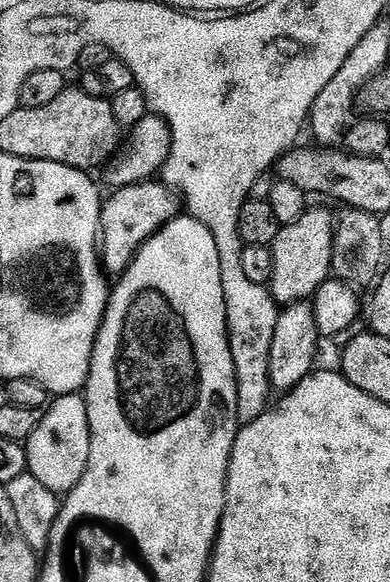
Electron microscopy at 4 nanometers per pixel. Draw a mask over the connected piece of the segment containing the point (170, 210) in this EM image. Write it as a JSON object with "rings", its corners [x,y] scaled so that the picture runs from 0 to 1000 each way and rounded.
{"rings":[[[413,311],[338,316],[333,321],[295,326],[282,337],[262,351],[256,450],[285,474],[292,471],[292,476],[310,476],[333,460],[333,452],[356,428],[408,393],[459,375],[462,342]]]}

